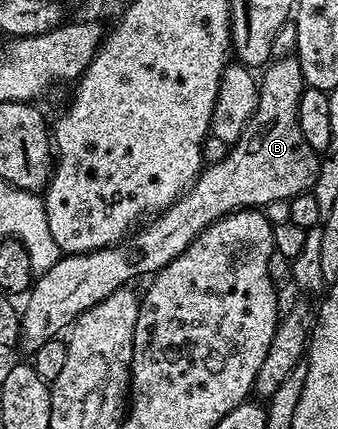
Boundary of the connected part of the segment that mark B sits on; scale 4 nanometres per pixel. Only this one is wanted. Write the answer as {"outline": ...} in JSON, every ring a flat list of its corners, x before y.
{"outline":[[291,54,284,59,273,59,263,72,264,77,261,75,258,80,260,85,258,106,250,122,245,126,243,134,236,139,235,144,231,145,227,156,209,163,201,171,195,184,185,195,147,223,150,225,146,228,141,227,133,231,131,235,120,243,112,245,111,248,61,255,60,260,54,262,54,266,50,266,50,270,39,273,33,279,32,286,28,289,26,299,23,301,25,304,22,304,20,330,23,347,34,350,42,346,42,342,57,339,63,328,64,331,71,329,80,313,90,310,90,306,102,302,102,298,114,294,114,290,132,282,128,280,136,280,139,276,148,278,160,272,167,264,174,262,174,258,178,258,178,254,182,254,182,250,186,250,186,246,190,246,190,242,194,242,194,238,198,238,198,234,205,232,214,221,229,216,232,212,241,212,243,208,264,210,267,209,267,204,283,205,298,194,313,191,317,187,315,184,320,176,321,157,312,149,310,142,306,142,298,126,298,102,306,87,300,62,295,55]]}

